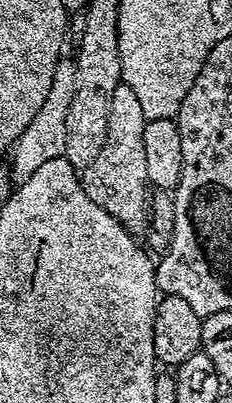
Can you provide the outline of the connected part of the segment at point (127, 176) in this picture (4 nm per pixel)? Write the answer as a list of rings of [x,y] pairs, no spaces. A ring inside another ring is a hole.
[[[122,81],[117,85],[117,89],[113,91],[113,101],[109,101],[109,117],[107,118],[107,136],[105,141],[101,145],[101,149],[97,153],[97,157],[93,157],[93,161],[88,167],[82,168],[81,171],[81,182],[85,193],[89,197],[89,201],[95,202],[97,205],[101,205],[101,209],[105,209],[105,213],[109,213],[114,217],[116,221],[124,228],[130,235],[136,237],[143,237],[147,234],[147,226],[151,220],[151,196],[153,194],[153,188],[149,181],[149,172],[145,166],[145,125],[147,124],[147,118],[145,113],[141,113],[141,101],[137,99],[137,93],[129,87],[127,83]]]

